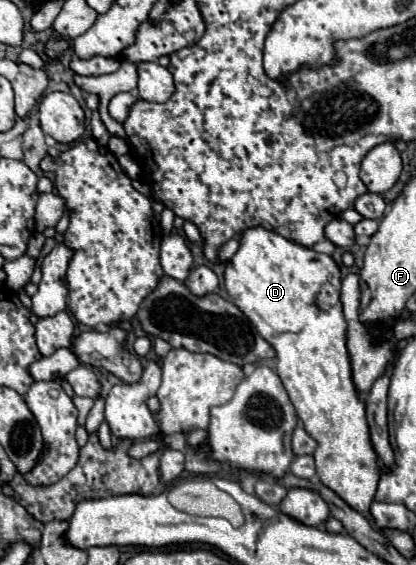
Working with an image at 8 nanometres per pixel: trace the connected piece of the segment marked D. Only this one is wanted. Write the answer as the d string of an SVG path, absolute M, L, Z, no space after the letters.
M262 225L246 229L238 243L238 251L224 269L224 287L232 297L232 303L252 321L256 331L276 351L276 373L300 421L304 423L304 429L318 441L314 459L322 485L330 487L352 509L364 513L370 519L368 507L376 493L380 465L374 449L370 447L364 403L358 399L352 383L346 351L346 321L340 303L340 267L332 261L332 257L284 239L282 235L276 235L272 229Z

